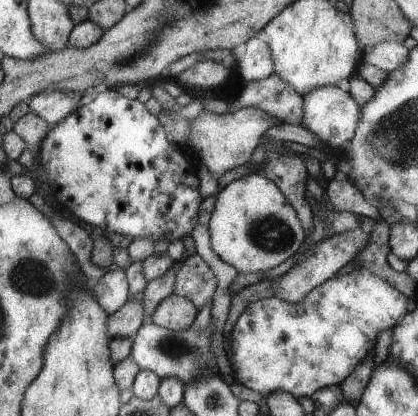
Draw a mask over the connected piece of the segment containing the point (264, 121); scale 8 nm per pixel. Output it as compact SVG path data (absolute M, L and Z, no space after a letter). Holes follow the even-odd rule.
M249 107L222 115L211 113L202 108L201 114L191 122L189 137L185 145L189 145L197 151L199 163L204 163L211 176L217 181L223 174L247 164L259 145L261 135L265 134L273 125L281 123L262 110ZM215 167L221 167L223 173L217 175L219 171Z

